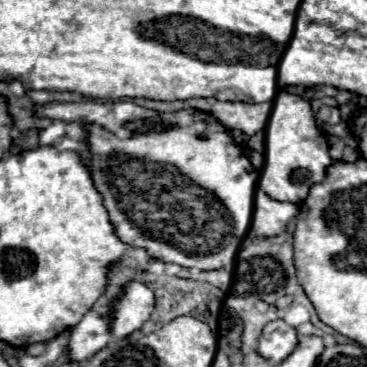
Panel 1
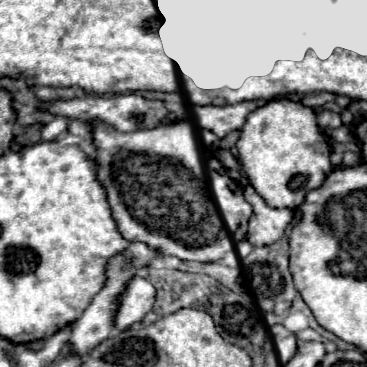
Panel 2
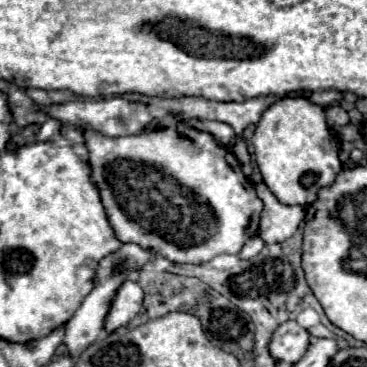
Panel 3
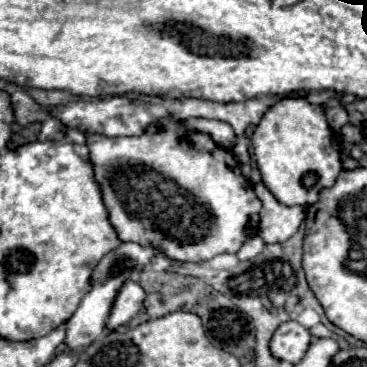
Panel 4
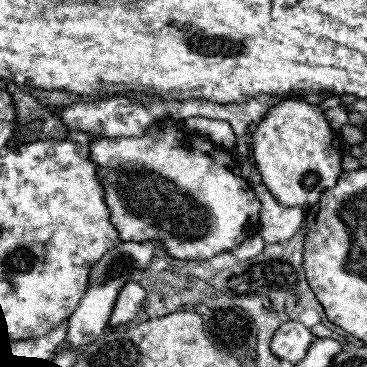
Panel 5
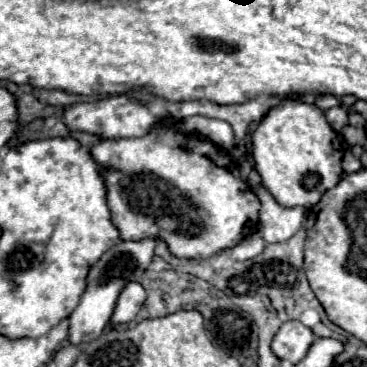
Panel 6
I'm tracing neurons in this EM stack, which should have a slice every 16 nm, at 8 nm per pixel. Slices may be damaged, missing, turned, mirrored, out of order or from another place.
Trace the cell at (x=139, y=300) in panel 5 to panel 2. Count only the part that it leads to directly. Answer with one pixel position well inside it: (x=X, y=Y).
(x=137, y=303)

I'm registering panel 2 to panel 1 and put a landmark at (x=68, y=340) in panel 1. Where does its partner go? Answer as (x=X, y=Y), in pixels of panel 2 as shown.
(x=68, y=336)

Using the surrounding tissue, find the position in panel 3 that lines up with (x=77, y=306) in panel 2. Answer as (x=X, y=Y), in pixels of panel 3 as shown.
(x=69, y=308)

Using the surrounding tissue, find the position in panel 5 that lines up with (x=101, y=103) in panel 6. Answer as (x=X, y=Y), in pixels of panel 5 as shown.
(x=101, y=103)

